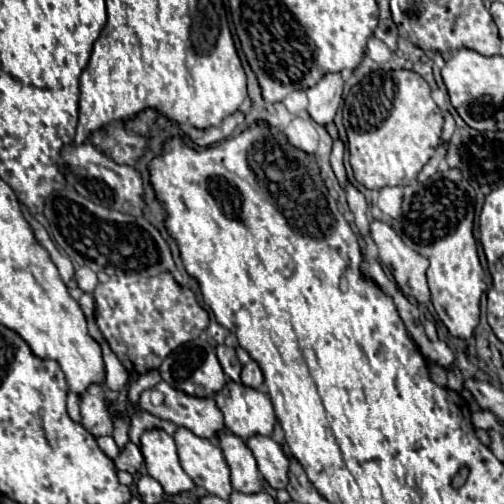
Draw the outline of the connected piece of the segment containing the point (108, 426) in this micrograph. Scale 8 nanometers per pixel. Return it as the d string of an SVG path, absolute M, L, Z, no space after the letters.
M92 385L82 397L80 397L80 415L82 415L82 427L88 429L94 437L112 435L112 417L106 409L104 391L100 385Z

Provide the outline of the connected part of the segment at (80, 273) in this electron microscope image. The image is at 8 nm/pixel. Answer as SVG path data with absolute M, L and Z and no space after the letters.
M80 267L80 269L76 269L74 275L76 275L78 287L80 287L82 291L86 291L86 293L92 293L92 291L94 291L98 279L96 279L96 273L92 273L92 269L88 269L88 267Z

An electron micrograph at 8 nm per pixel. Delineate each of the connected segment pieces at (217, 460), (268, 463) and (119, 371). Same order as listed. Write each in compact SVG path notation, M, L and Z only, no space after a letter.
M178 427L178 431L174 433L174 441L178 445L182 469L190 475L190 479L198 487L204 487L210 495L228 501L232 483L222 449L208 439L196 437L186 427Z
M262 435L248 439L246 445L252 449L252 453L258 461L258 469L264 475L264 479L274 489L286 489L290 459L286 457L284 449L274 439L262 437Z
M100 343L100 347L104 355L104 365L106 365L106 383L104 385L114 391L120 391L128 379L128 371L120 363L120 359L112 353L112 349L108 349L108 343Z

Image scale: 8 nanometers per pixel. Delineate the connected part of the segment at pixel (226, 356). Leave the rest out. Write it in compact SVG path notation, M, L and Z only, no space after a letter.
M218 345L216 347L216 353L218 353L218 361L224 369L224 373L232 379L232 381L240 381L240 361L236 357L236 351L232 347L226 347L226 345Z

